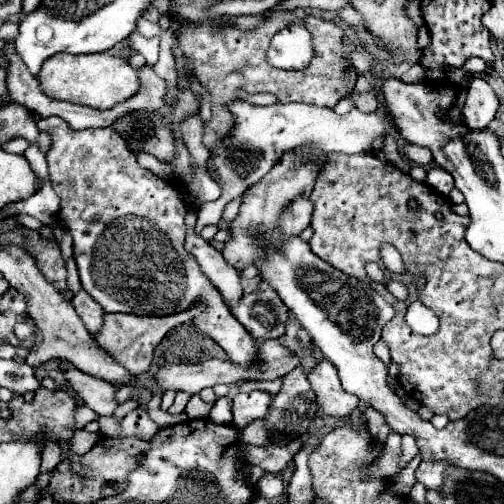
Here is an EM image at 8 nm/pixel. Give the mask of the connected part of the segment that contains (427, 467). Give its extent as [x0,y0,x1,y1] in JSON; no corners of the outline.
[416,461,448,489]

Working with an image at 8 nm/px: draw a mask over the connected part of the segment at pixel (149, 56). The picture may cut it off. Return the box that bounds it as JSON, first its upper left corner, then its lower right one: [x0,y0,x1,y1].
[128,31,160,65]

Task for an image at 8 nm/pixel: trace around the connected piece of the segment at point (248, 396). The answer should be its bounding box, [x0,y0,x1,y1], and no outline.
[232,391,272,429]

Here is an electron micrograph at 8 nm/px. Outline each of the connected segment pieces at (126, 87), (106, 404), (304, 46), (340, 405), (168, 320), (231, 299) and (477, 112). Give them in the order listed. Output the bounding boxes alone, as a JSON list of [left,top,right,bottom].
[[36,53,140,109],[64,365,118,415],[266,25,312,69],[308,361,360,419],[92,307,202,375],[186,213,244,305],[462,77,498,131]]

